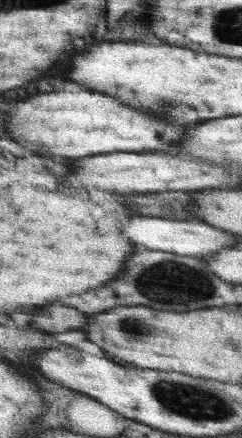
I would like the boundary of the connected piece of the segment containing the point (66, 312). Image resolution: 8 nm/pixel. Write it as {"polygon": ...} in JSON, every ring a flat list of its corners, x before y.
{"polygon":[[51,304,43,308,41,314,35,314,31,322,37,328,43,328,47,332,67,332,67,330,77,330,89,322,89,314,83,314,79,310,61,306,61,304]]}

